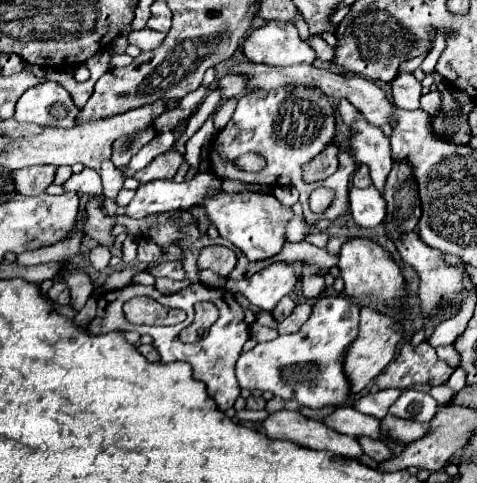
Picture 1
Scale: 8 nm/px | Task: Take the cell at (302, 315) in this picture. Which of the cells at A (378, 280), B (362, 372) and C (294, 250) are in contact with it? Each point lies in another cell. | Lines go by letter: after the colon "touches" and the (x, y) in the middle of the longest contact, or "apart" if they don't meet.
A: apart
B: apart
C: apart

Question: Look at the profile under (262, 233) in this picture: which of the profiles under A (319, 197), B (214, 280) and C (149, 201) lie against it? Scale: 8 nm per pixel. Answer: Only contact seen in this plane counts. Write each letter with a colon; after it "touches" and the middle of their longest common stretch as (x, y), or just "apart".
A: apart
B: apart
C: touches (208, 196)

